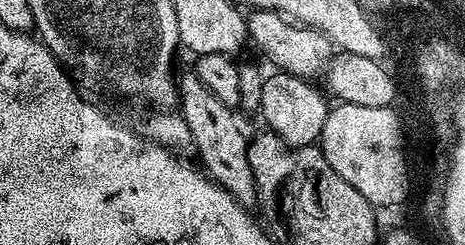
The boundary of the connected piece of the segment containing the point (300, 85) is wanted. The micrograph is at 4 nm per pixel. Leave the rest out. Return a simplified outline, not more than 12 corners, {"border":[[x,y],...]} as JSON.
{"border":[[309,78],[262,81],[260,116],[287,147],[322,138],[331,109]]}

